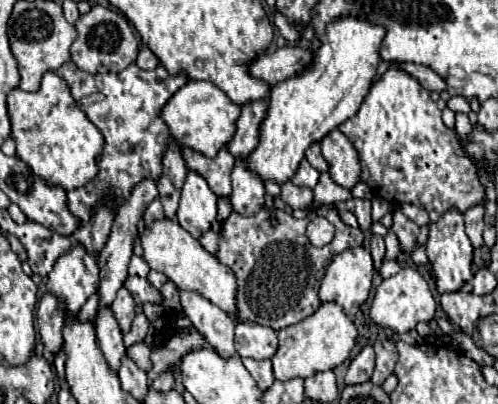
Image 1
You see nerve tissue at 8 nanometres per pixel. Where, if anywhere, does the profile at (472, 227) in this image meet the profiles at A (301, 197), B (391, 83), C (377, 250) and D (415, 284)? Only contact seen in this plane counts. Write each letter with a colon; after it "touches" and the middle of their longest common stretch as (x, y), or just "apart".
A: apart
B: touches (473, 206)
C: apart
D: apart

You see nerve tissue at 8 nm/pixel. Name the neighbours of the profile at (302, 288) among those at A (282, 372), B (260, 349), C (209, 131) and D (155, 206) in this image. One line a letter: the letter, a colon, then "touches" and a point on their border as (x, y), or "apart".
A: touches (301, 320)
B: touches (258, 324)
C: apart
D: apart

